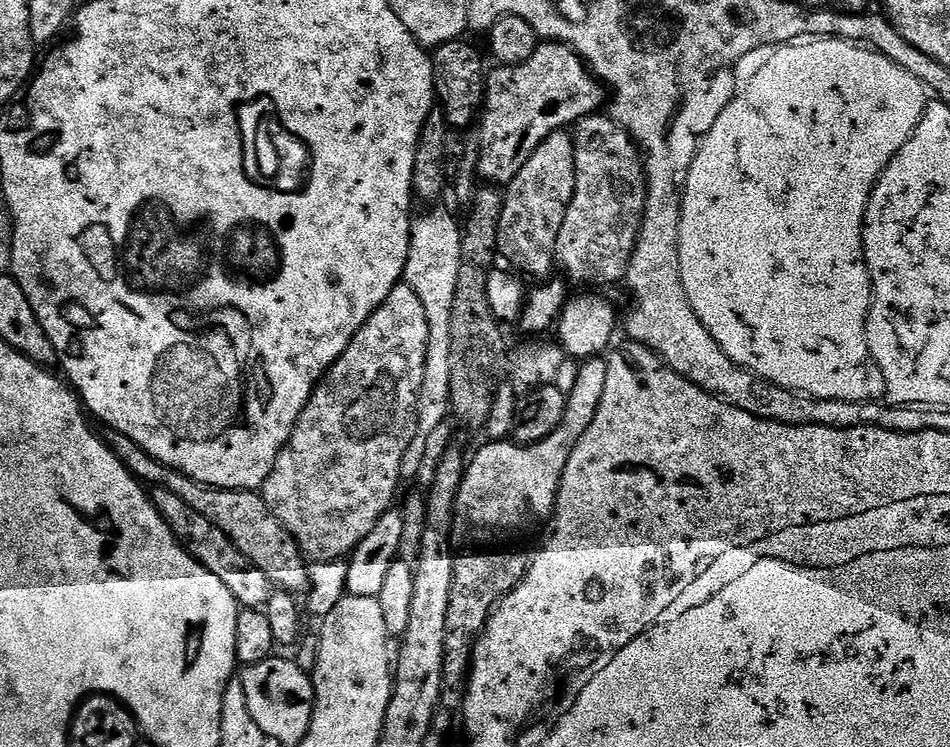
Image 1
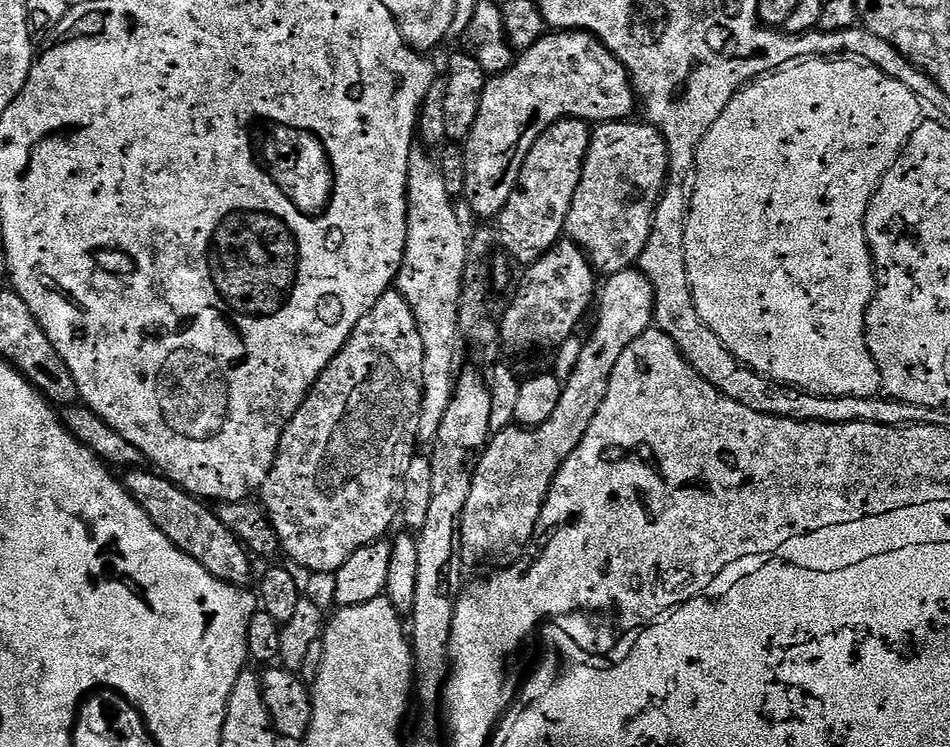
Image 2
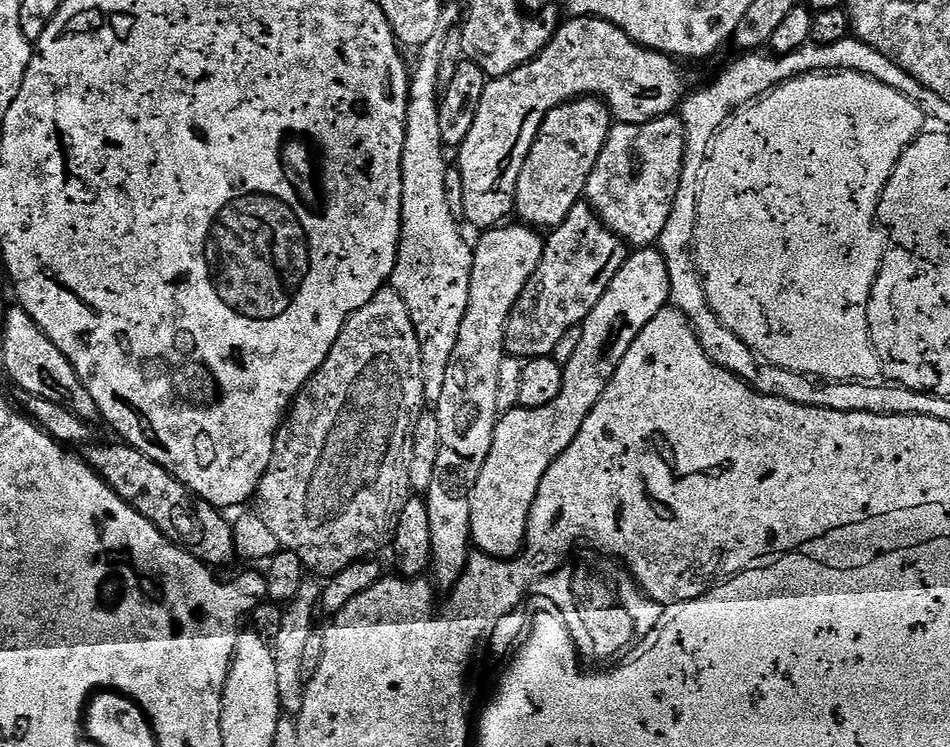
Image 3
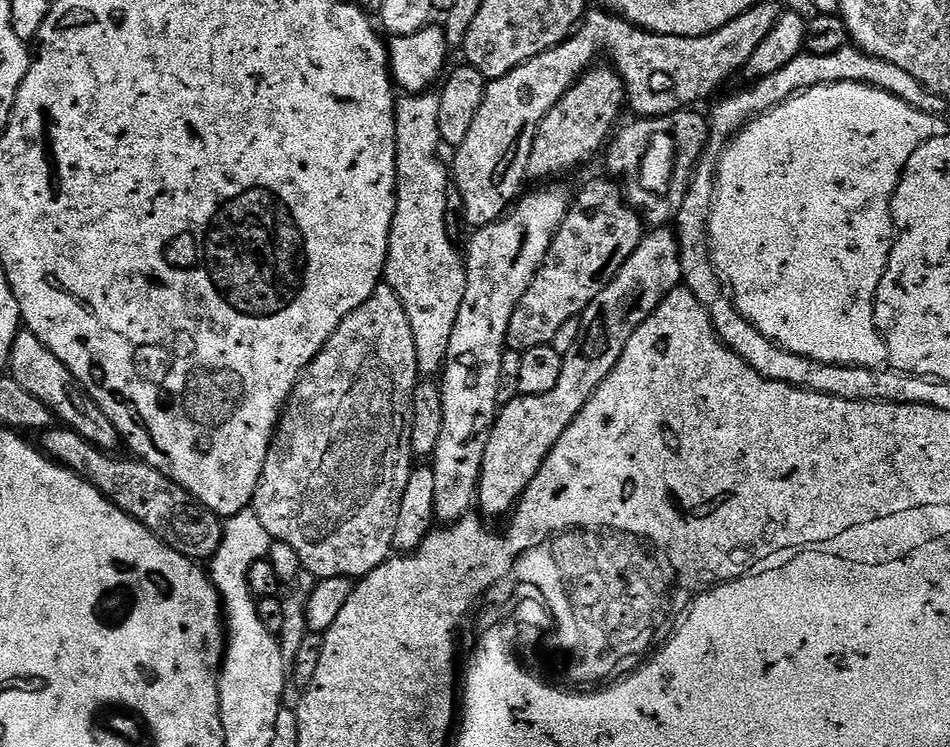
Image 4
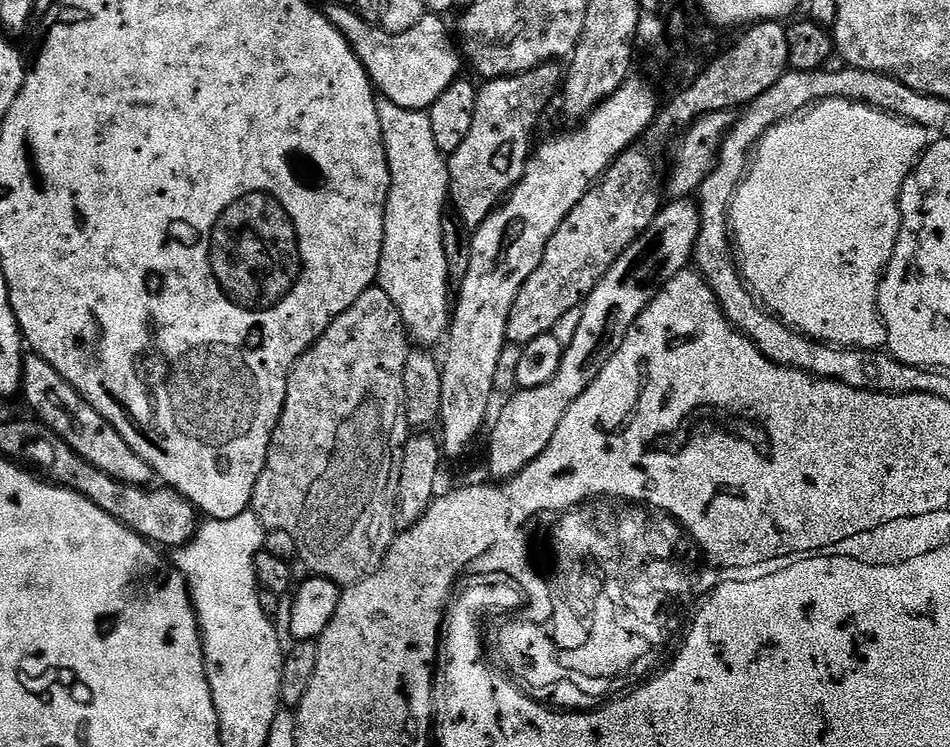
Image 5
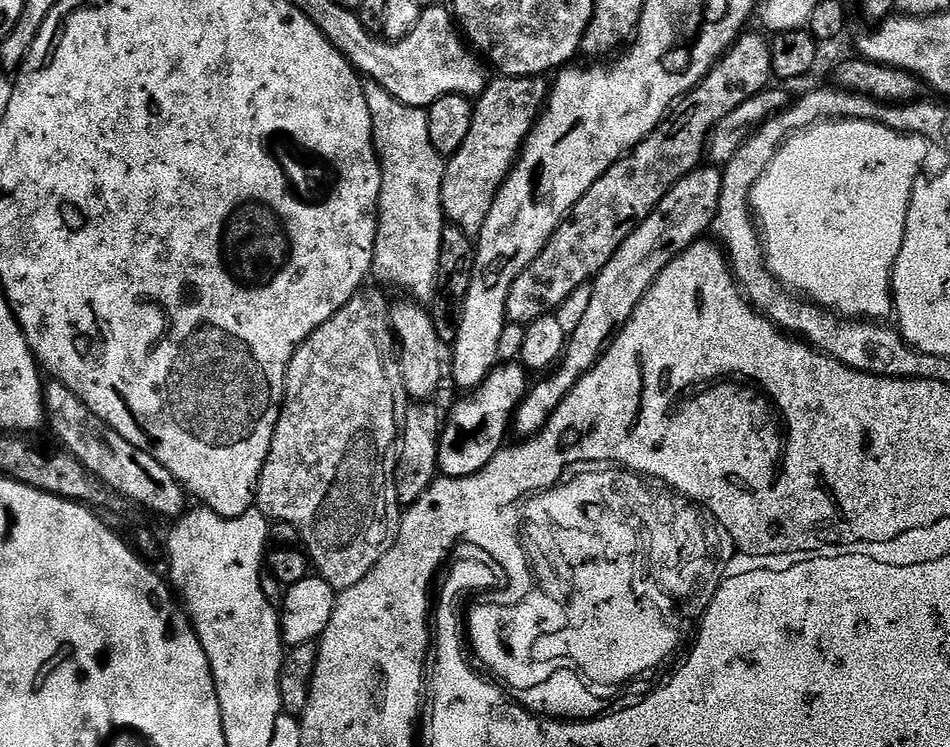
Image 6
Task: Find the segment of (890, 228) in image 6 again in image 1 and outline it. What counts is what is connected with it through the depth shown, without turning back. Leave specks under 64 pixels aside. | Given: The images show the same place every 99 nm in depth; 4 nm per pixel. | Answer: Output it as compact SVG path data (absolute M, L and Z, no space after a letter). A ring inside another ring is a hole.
M812 44L812 48L784 48L784 52L779 52L776 59L760 72L760 76L756 76L756 80L753 80L752 84L749 84L748 90L736 98L731 107L727 107L726 110L722 110L722 114L718 114L714 126L710 126L710 130L700 142L700 149L694 154L688 181L684 184L684 201L680 204L680 273L682 274L682 286L686 290L686 298L694 310L694 314L698 314L702 326L706 326L706 330L710 330L714 342L718 342L718 346L722 346L722 350L740 368L744 368L761 380L769 380L771 384L776 384L779 388L785 388L791 392L803 392L805 396L812 396L816 400L876 402L885 395L882 370L876 365L870 354L868 338L865 335L864 319L872 308L872 279L868 273L868 263L864 260L864 215L866 206L870 202L870 194L875 190L881 174L886 170L886 166L890 166L890 162L896 157L898 150L902 150L905 140L909 140L914 134L924 113L925 103L924 84L918 82L918 78L914 78L914 74L906 74L906 70L902 70L902 66L890 62L890 58L881 59L876 53L859 52L848 44Z

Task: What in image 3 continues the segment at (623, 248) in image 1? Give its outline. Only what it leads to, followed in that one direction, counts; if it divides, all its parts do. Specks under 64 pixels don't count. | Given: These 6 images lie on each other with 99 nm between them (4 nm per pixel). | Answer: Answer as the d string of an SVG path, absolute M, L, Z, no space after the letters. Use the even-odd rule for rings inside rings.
M679 115L663 116L645 124L613 123L610 134L606 138L606 146L602 146L602 154L598 154L598 162L594 162L594 170L584 187L587 203L606 228L623 238L625 244L633 249L651 248L659 241L662 230L666 230L666 222L676 202L678 186L684 170L684 155L687 134L684 133L684 122Z

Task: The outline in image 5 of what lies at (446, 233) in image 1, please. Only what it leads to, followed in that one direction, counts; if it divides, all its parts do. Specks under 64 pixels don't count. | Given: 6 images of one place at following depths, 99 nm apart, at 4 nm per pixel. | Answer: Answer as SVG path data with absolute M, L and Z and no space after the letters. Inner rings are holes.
M389 107L382 119L382 132L392 185L384 211L384 245L376 275L378 287L398 306L413 341L436 344L440 340L441 343L447 337L454 308L453 297L448 297L448 252L444 249L444 204L446 208L450 200L448 162L445 153L438 150L427 111Z

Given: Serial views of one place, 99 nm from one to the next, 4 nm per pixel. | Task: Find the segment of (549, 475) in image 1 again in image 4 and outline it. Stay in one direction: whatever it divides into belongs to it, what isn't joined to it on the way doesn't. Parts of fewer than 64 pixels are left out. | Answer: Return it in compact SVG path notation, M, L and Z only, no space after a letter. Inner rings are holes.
M668 226L653 227L640 239L638 250L626 258L616 277L584 312L574 346L563 353L564 365L558 386L546 394L518 395L499 409L486 442L486 454L482 458L480 471L478 508L480 504L485 517L507 517L513 511L558 438L562 438L570 422L574 422L610 370L614 370L618 358L622 358L622 350L626 342L630 342L630 334L646 322L648 315L664 301L670 290L678 287L681 280L680 244L675 231Z

